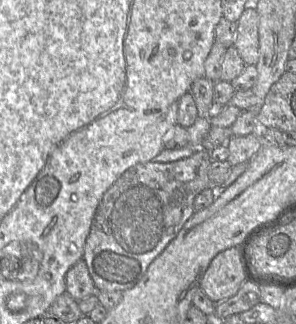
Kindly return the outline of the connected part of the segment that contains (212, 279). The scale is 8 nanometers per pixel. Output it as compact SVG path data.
M237 246L219 252L210 262L200 288L214 303L234 296L244 281L246 273Z

